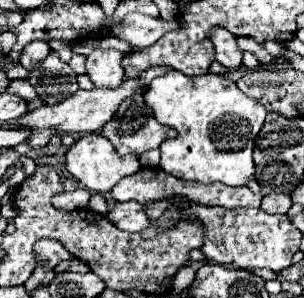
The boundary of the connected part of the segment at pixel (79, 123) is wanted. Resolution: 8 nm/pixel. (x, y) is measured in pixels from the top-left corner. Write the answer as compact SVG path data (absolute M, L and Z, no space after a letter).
M125 78L123 84L119 88L93 88L93 90L77 90L73 96L69 96L67 100L55 104L55 106L41 106L33 112L27 112L23 118L19 118L19 126L31 128L33 134L29 136L29 144L31 146L45 146L49 142L49 138L53 134L87 134L87 132L97 132L99 128L103 128L105 122L109 122L113 118L113 114L117 112L121 100L137 94L137 92L145 92L147 86L141 84L139 78Z

